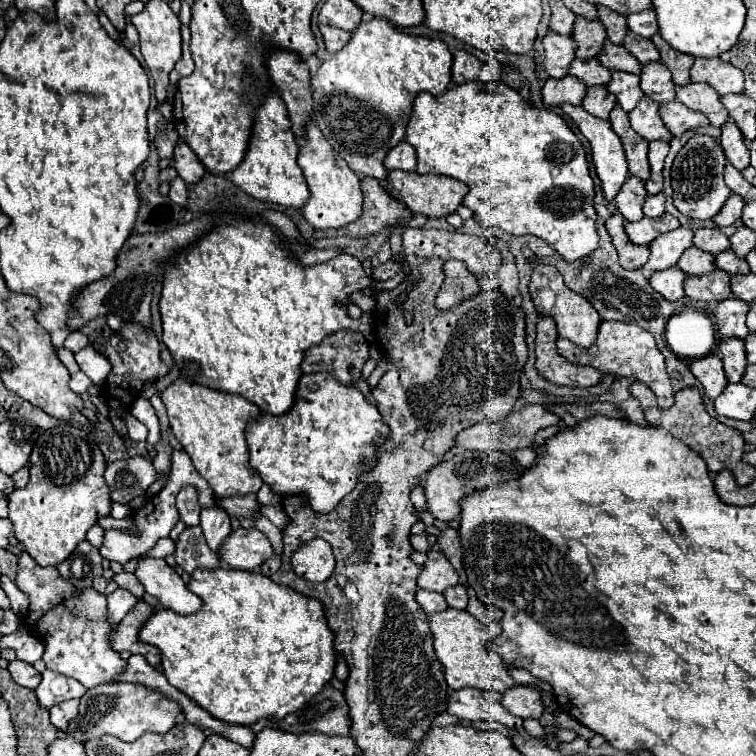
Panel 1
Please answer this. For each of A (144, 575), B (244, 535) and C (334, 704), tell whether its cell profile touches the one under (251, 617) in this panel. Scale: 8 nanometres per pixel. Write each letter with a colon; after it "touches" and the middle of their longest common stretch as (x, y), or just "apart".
A: touches (186, 613)
B: touches (245, 570)
C: touches (301, 708)

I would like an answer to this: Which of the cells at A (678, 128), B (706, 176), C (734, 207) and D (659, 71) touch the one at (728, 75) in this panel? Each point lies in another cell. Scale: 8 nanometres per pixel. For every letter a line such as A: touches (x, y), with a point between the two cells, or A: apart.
A: apart
B: apart
C: apart
D: apart

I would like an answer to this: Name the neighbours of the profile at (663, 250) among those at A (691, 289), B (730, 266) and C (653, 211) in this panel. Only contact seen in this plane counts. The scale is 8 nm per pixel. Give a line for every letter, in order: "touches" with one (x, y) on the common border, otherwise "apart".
A: apart
B: apart
C: apart

